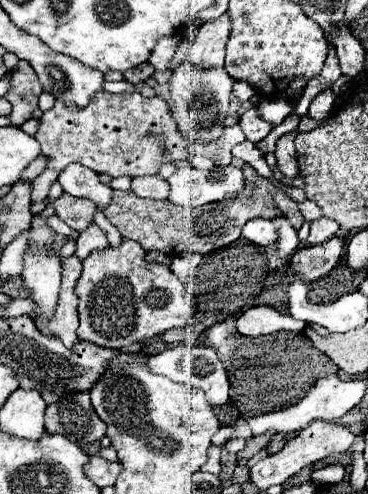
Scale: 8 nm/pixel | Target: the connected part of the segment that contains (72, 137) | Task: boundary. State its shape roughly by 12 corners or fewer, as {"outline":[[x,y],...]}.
{"outline":[[161,97],[55,101],[35,139],[41,203],[69,163],[111,177],[187,159]]}

